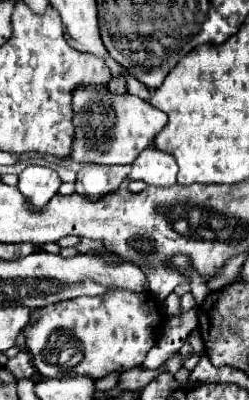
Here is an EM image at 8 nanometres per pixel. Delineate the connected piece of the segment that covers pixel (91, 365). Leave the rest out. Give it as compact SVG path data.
M110 289L104 295L82 295L34 309L24 335L32 365L42 377L82 375L100 379L114 371L128 371L142 365L146 353L156 343L162 319L162 311L148 293Z

